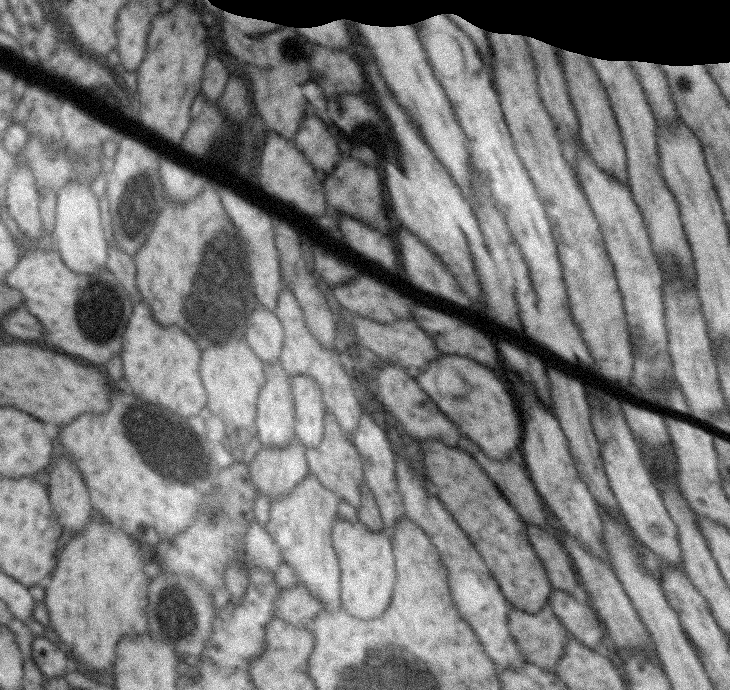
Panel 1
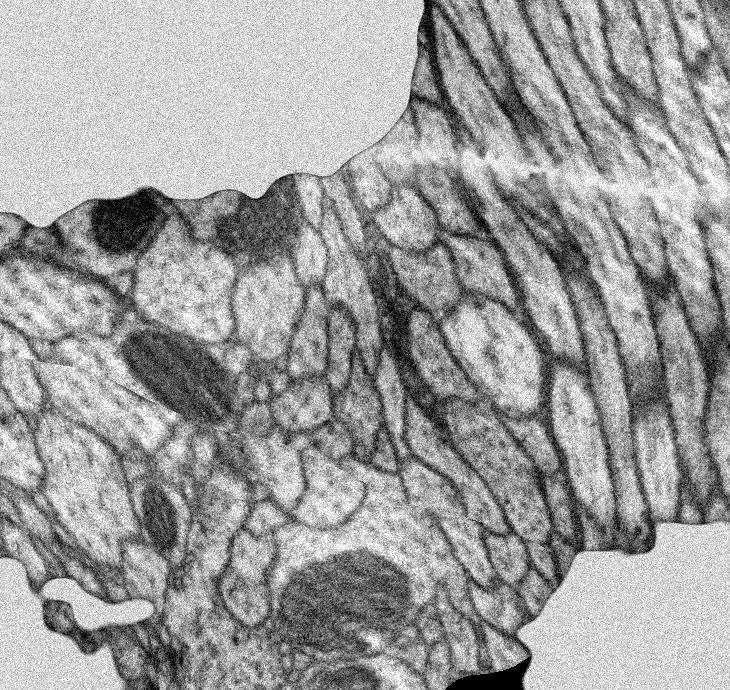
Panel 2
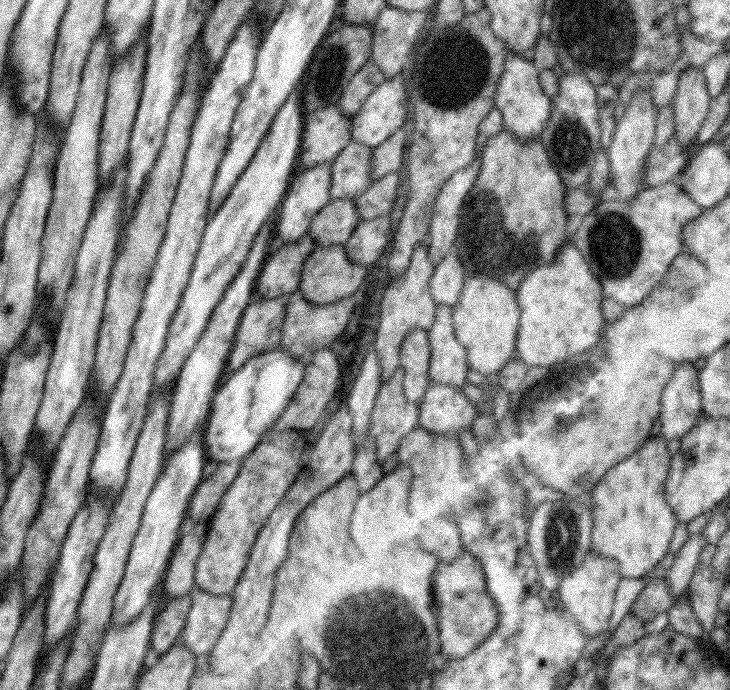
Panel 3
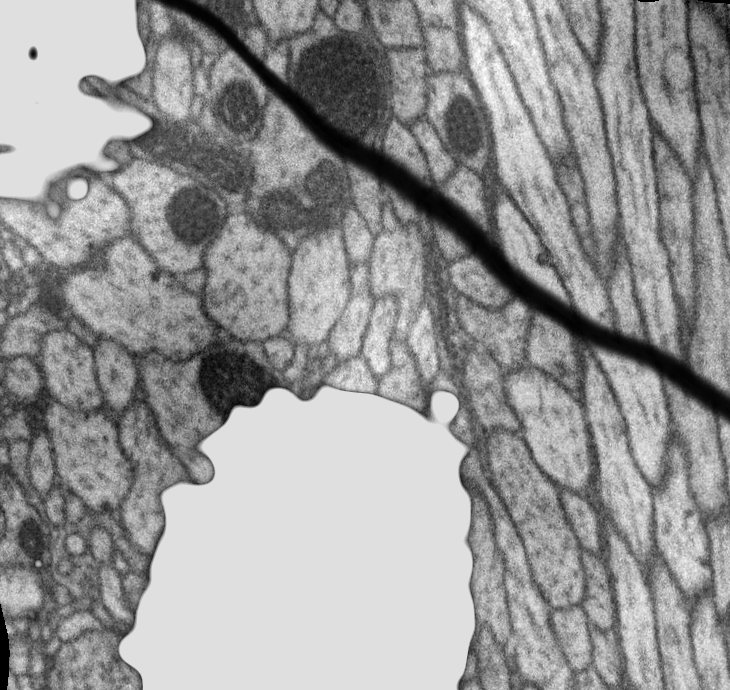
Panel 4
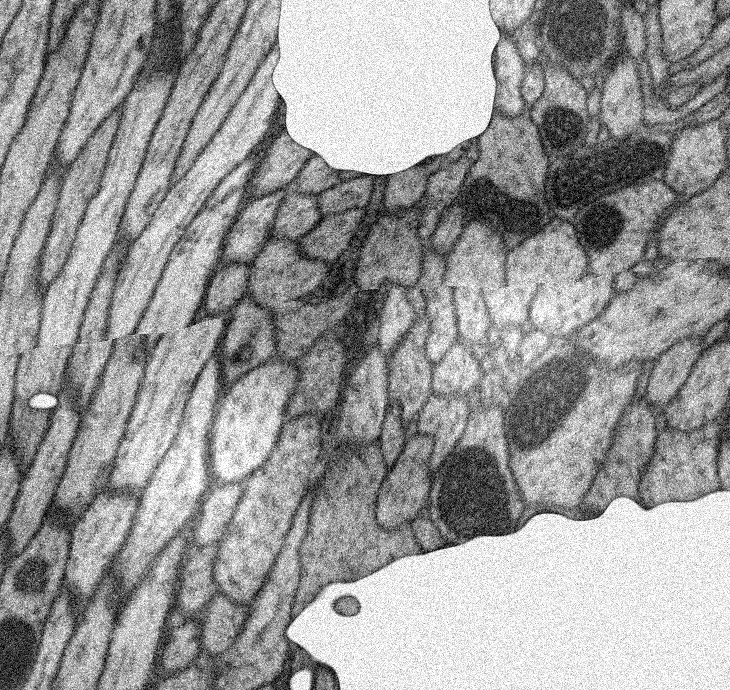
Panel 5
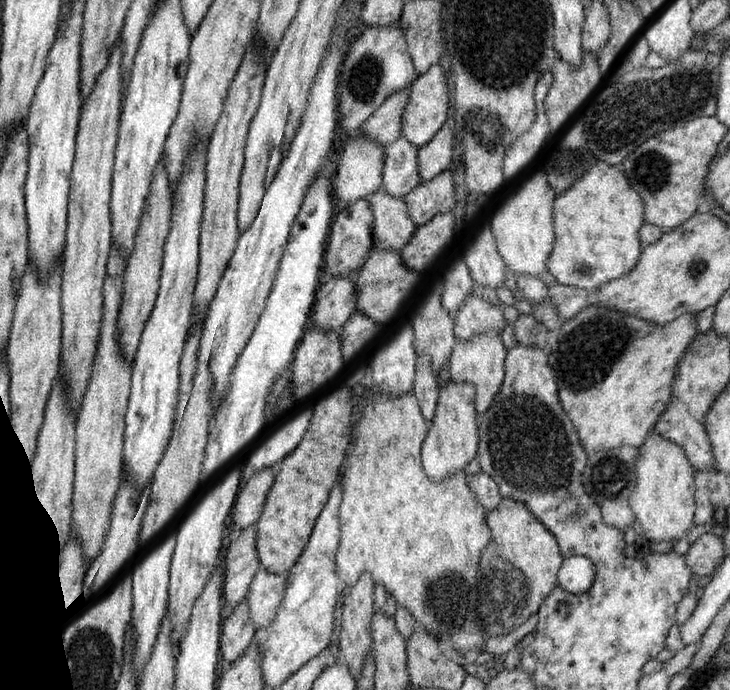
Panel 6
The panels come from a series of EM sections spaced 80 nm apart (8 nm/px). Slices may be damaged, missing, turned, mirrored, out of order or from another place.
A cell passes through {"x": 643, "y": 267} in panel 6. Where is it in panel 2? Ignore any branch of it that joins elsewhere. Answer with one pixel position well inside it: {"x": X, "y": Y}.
{"x": 50, "y": 304}

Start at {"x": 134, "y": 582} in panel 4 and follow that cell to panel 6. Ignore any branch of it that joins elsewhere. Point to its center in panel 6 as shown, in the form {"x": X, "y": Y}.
{"x": 708, "y": 554}

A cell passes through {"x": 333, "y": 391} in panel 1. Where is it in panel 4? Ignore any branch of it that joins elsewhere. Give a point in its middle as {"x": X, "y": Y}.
{"x": 396, "y": 266}

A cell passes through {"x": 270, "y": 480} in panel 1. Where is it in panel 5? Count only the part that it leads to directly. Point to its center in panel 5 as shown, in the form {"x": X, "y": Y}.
{"x": 459, "y": 373}

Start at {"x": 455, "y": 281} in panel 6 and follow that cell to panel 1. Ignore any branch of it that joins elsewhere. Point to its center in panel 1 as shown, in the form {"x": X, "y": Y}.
{"x": 309, "y": 411}

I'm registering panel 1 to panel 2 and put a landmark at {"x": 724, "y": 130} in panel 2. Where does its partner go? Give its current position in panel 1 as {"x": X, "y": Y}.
{"x": 702, "y": 234}

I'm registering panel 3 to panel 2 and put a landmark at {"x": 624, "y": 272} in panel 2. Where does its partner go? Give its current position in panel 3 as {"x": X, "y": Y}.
{"x": 143, "y": 334}

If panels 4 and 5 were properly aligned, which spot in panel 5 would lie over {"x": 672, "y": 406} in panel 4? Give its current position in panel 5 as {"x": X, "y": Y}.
{"x": 135, "y": 394}

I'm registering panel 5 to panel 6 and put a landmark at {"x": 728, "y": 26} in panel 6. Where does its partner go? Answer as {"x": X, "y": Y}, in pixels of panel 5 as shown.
{"x": 675, "y": 104}

